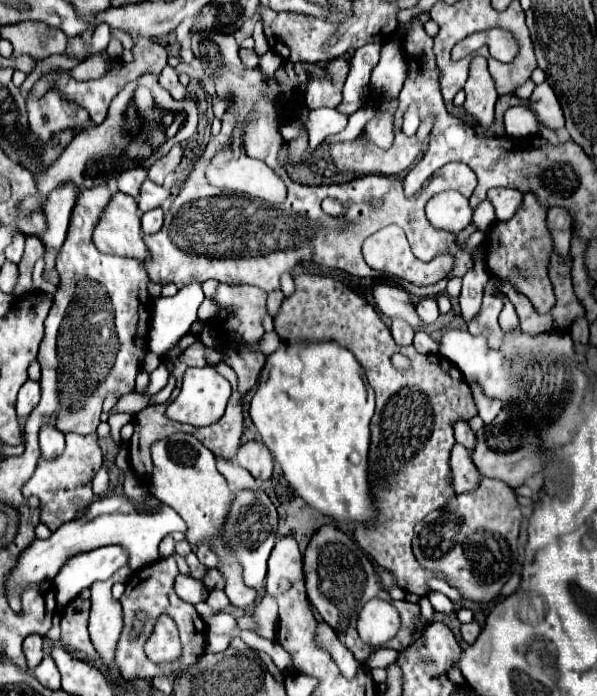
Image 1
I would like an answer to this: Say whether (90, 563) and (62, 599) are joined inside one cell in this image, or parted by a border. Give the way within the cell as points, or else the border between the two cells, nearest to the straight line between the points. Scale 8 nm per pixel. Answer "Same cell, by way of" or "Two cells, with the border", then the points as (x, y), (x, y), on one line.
Same cell, by way of (72, 581)

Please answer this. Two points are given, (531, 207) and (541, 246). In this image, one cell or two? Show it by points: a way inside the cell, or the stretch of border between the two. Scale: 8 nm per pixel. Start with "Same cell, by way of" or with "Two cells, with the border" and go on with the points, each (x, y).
Same cell, by way of (540, 227)

